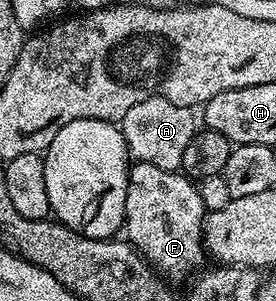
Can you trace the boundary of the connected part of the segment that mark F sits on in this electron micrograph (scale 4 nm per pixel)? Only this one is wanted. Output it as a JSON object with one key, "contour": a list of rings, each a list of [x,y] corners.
{"contour":[[[136,162],[129,167],[123,231],[128,243],[159,275],[172,282],[187,281],[205,267],[205,215],[199,187],[187,176],[179,171],[162,170],[162,166],[153,164]]]}

